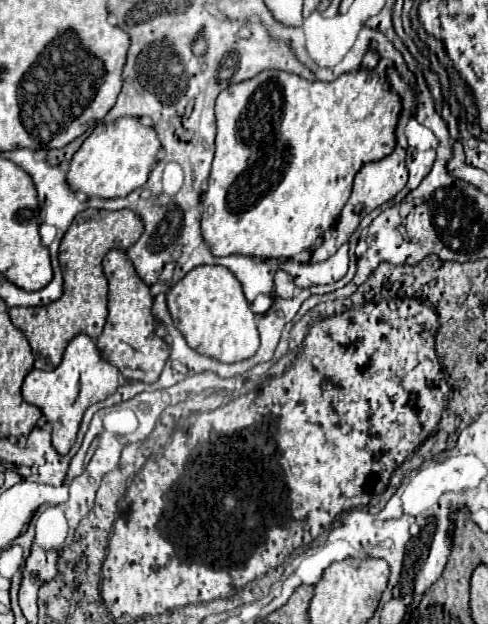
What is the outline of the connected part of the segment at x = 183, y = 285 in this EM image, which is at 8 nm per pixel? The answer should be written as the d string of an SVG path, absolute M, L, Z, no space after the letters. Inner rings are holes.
M204 264L190 270L168 290L166 300L176 328L196 352L228 364L246 360L258 352L256 316L250 310L238 278L228 268Z

